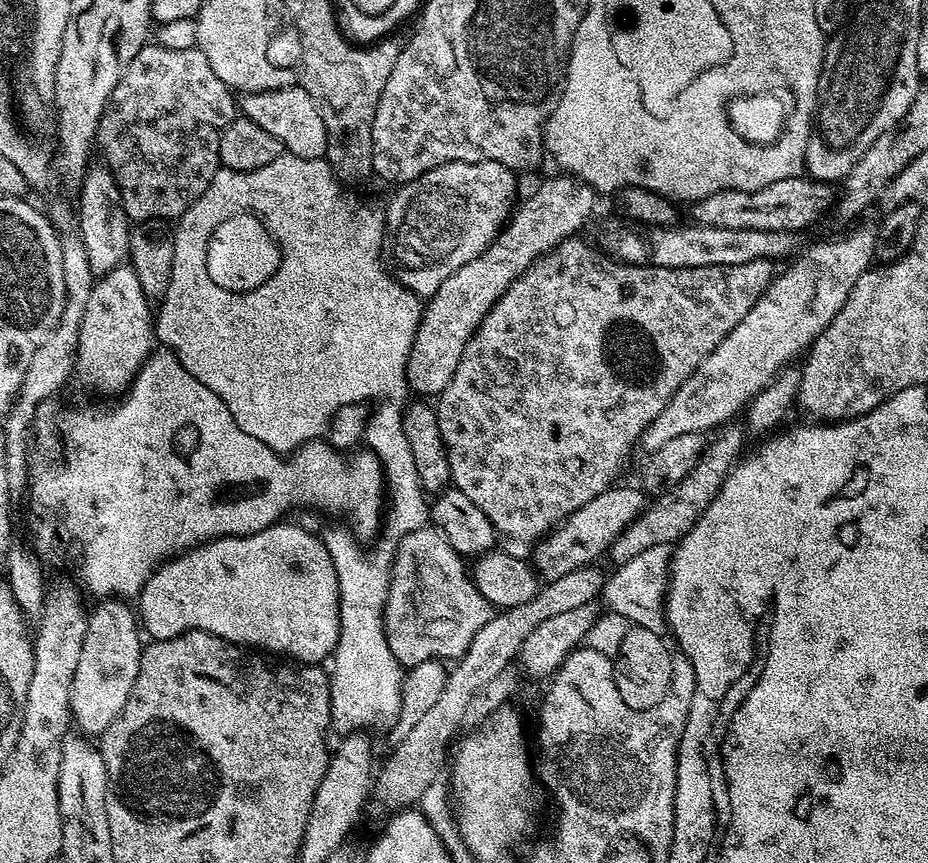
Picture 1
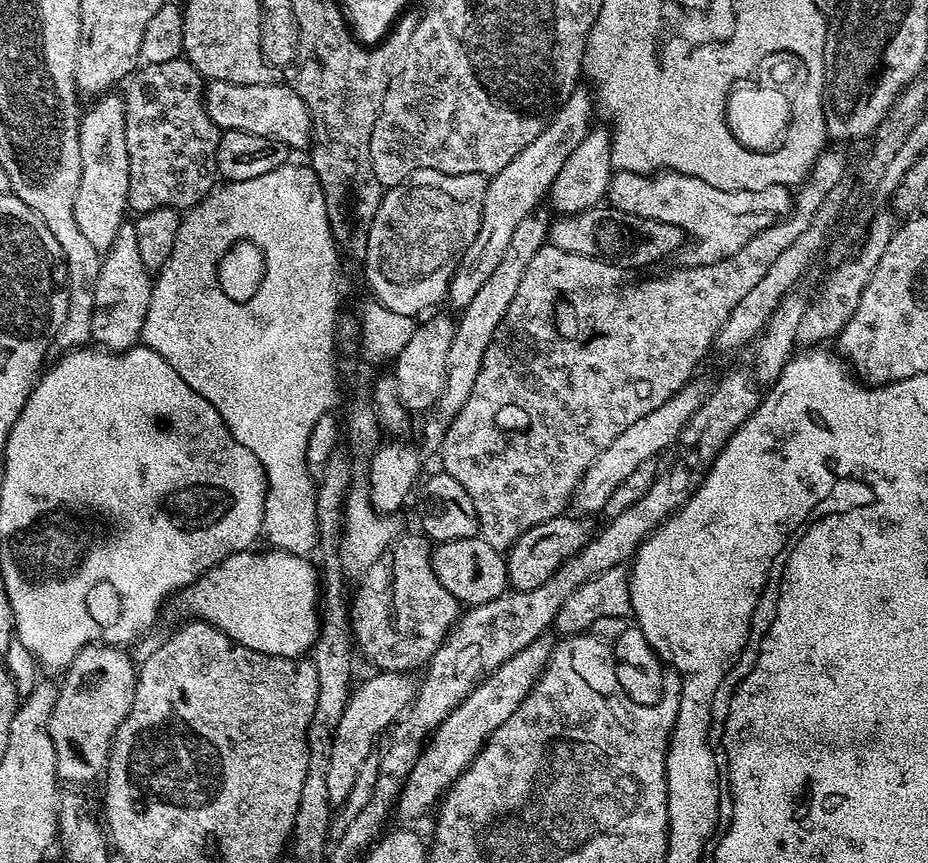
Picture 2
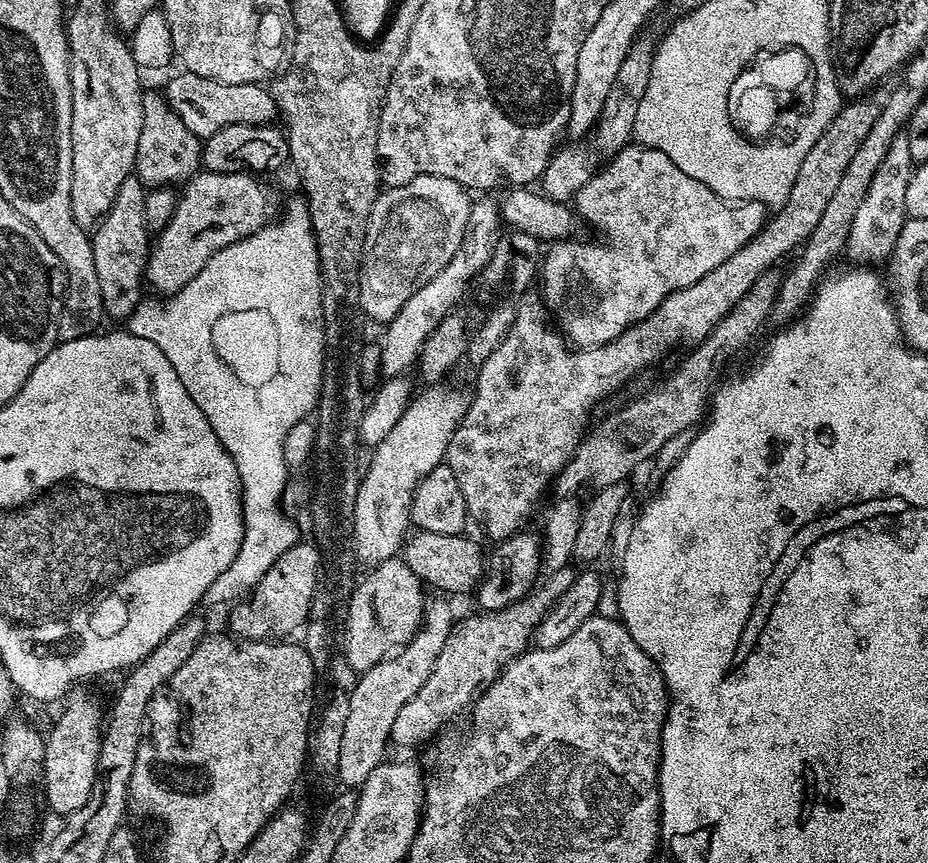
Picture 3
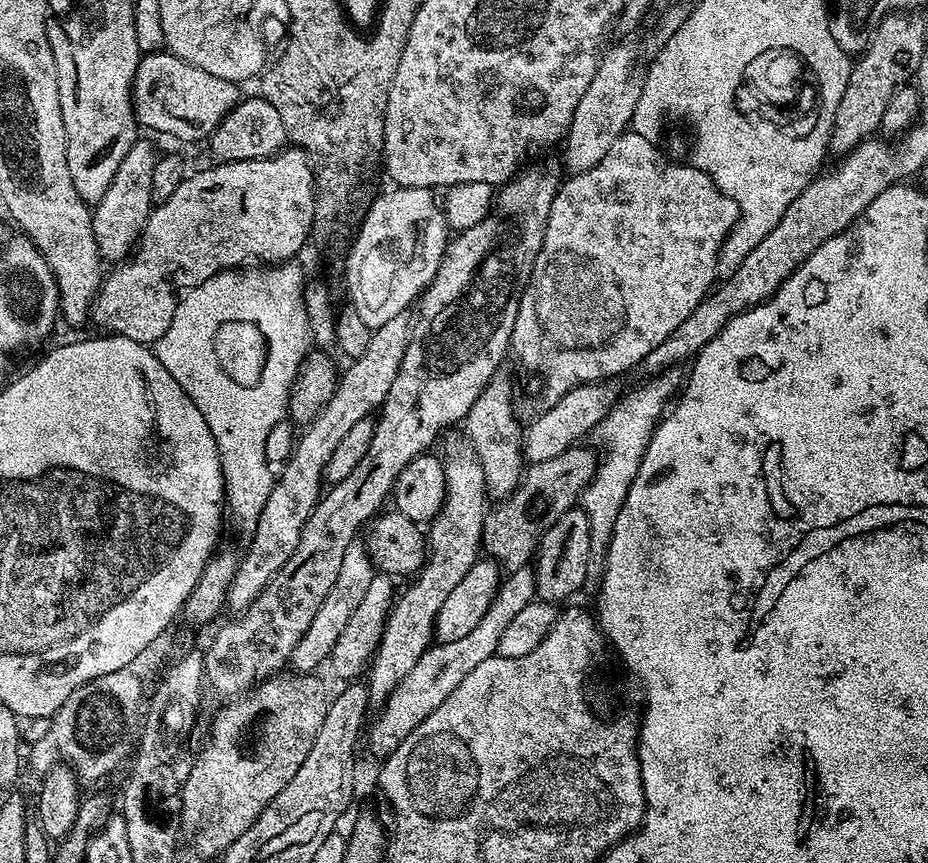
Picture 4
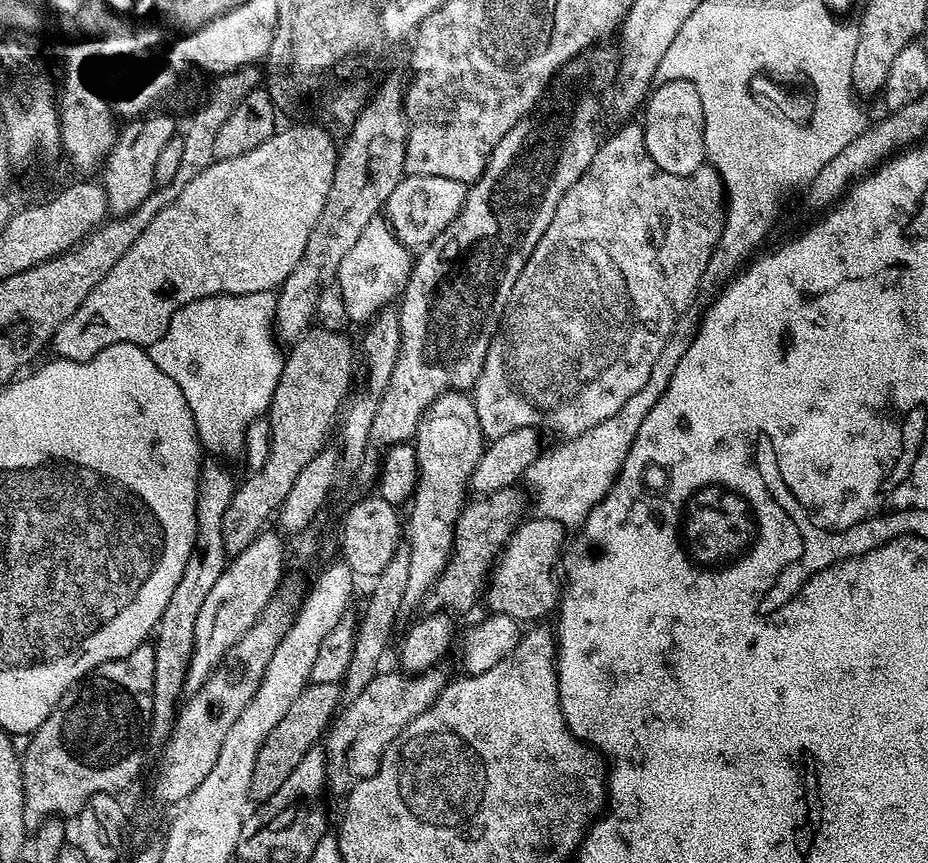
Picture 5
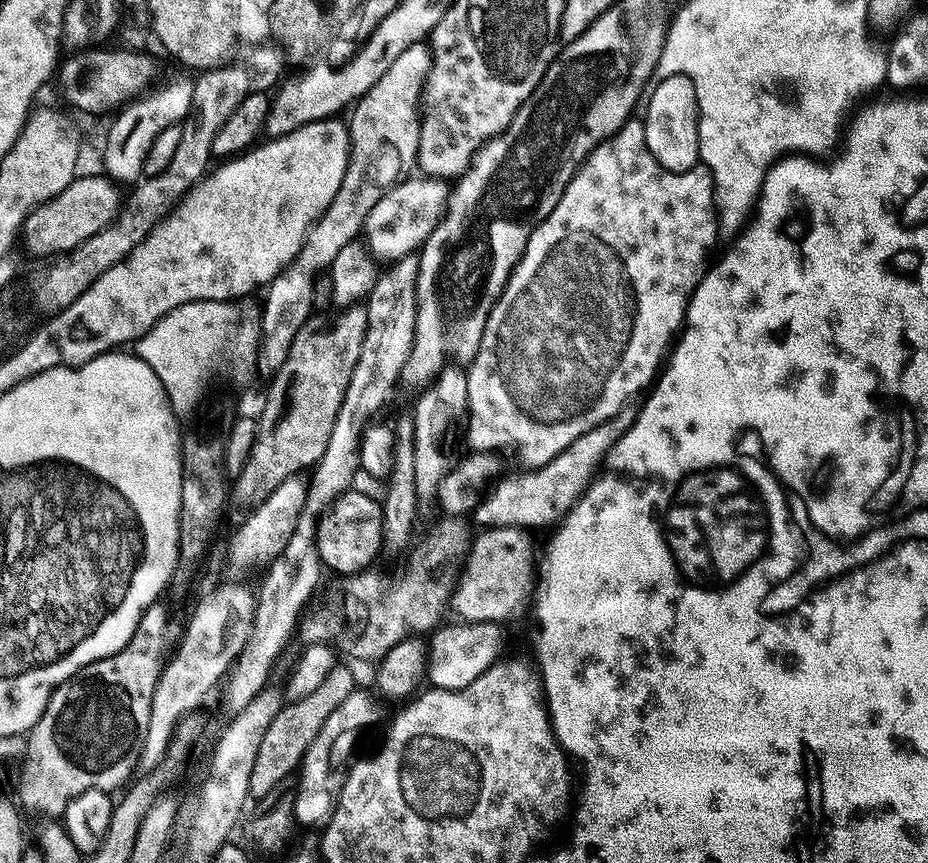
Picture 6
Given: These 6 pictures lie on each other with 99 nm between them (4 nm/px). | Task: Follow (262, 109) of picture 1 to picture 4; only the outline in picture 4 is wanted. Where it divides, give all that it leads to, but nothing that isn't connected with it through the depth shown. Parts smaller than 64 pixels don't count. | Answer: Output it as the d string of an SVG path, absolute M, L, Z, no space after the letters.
M167 50L150 52L140 57L140 65L132 83L132 109L136 111L136 122L141 129L149 128L152 132L165 132L176 140L207 141L225 114L235 104L240 103L242 99L240 88L239 83L226 78L214 78L214 74L206 74L206 70L190 66L190 62L173 56Z

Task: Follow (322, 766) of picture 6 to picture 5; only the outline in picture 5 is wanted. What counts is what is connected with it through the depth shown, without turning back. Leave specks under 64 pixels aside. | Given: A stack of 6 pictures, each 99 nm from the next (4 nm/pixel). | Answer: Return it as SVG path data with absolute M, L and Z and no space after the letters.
M437 666L409 676L400 670L381 671L372 679L370 686L362 690L362 694L347 703L348 709L346 706L339 713L326 736L329 789L333 788L340 798L347 797L349 786L370 778L380 769L384 751L391 746L394 738L398 738L398 734L402 734L402 730L406 730L406 726L414 722L418 714L422 714L440 697L446 683L442 669Z

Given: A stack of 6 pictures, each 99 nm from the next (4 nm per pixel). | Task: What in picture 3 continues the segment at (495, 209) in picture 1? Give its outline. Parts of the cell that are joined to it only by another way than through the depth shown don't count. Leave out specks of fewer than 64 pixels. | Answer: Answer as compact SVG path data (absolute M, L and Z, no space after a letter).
M419 176L397 188L385 187L374 202L366 230L364 257L360 259L360 310L365 317L387 322L396 317L400 307L426 282L430 282L454 258L462 246L474 203L469 189L450 178Z

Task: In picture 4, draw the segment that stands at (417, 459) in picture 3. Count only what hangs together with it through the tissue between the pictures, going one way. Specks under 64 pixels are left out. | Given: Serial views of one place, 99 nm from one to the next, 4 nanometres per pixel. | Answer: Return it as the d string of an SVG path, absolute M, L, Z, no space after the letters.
M353 542L346 546L346 554L342 557L342 570L338 570L338 582L330 586L330 594L322 598L322 606L318 606L318 614L314 614L314 622L310 622L310 630L302 634L298 646L294 646L291 667L300 674L312 674L317 671L320 663L327 661L334 650L334 642L346 630L346 622L350 622L350 614L358 610L358 602L366 595L366 589L370 586L374 575L374 565L368 556L367 547L363 543Z

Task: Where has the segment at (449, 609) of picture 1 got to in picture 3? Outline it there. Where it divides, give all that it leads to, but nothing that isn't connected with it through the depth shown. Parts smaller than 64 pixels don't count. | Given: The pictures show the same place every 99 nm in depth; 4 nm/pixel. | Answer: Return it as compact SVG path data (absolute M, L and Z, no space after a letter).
M403 558L383 560L364 581L357 583L343 613L342 655L358 674L370 670L385 656L395 653L411 640L420 628L426 603L425 585L410 570Z

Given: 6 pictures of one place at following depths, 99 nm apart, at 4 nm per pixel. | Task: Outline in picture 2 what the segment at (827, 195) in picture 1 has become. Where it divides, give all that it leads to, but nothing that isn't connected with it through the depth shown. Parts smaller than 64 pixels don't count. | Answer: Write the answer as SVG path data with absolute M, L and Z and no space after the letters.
M665 170L650 176L616 172L608 185L606 200L616 212L625 212L629 218L641 216L658 222L670 222L682 229L691 243L679 253L678 260L681 265L693 268L699 264L713 264L734 254L746 246L750 238L777 224L791 212L794 196L785 186L737 192L718 190L718 186L710 186L710 182Z

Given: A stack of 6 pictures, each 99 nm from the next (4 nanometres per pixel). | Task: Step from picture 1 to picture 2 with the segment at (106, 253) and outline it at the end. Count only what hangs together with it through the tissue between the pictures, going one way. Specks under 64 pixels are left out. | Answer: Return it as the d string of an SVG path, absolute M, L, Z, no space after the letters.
M105 94L89 104L92 105L83 109L78 130L82 174L78 178L78 194L74 194L74 222L78 222L78 230L82 230L90 246L103 254L111 248L114 238L118 238L118 230L126 222L130 158L126 150L123 95Z

